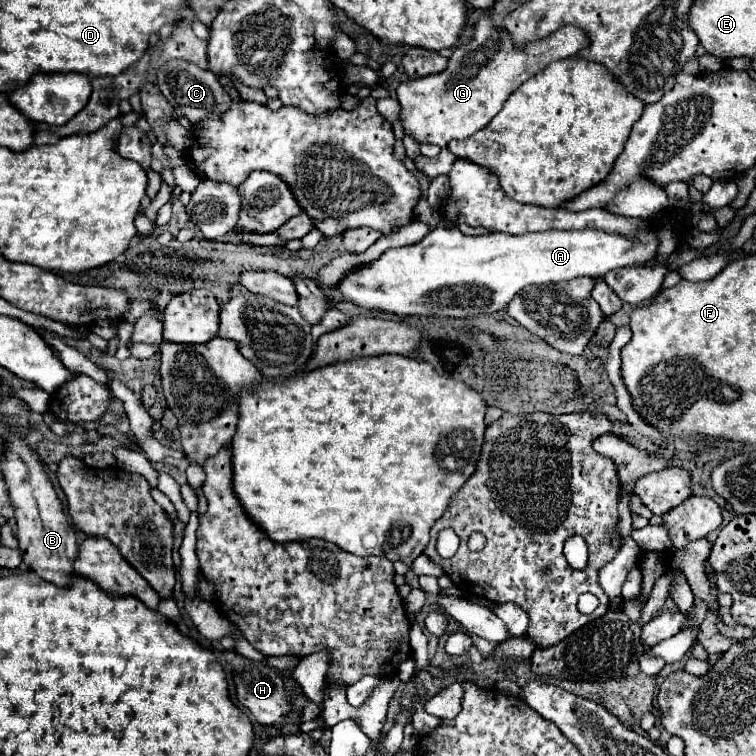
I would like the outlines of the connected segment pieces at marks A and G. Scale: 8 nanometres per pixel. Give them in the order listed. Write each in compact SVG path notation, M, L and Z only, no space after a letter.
M440 225L430 231L422 241L398 249L384 251L376 261L350 269L342 275L336 289L354 305L362 309L376 309L384 313L394 313L398 317L474 317L488 315L504 309L514 295L528 285L546 285L570 281L576 277L604 277L612 269L632 267L638 263L650 261L656 255L656 235L644 231L638 235L638 241L628 241L622 235L604 233L604 231L542 231L526 235L508 235L508 233L490 233L480 237L464 235L456 225Z
M484 13L474 25L472 39L452 49L446 71L408 79L398 85L396 95L402 107L400 119L404 131L414 135L420 143L434 143L440 147L446 147L452 139L468 139L492 121L508 95L524 81L552 61L578 55L584 47L590 47L588 33L572 25L564 25L540 41L518 47L510 33L494 25L490 13Z

